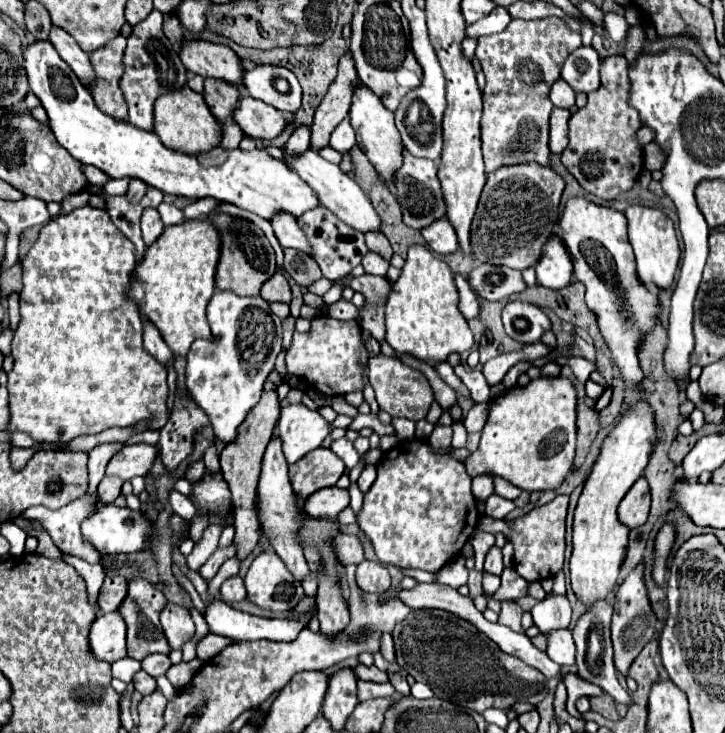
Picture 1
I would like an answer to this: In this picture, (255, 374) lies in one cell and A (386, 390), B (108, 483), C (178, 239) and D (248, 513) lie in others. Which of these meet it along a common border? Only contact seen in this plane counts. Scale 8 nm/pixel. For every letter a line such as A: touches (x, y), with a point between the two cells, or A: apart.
A: apart
B: apart
C: touches (208, 325)
D: touches (246, 416)

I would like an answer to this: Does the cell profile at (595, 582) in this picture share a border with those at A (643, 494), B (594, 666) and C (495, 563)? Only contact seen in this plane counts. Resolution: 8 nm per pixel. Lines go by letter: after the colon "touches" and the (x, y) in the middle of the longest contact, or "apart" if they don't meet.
A: touches (621, 501)
B: touches (600, 599)
C: apart

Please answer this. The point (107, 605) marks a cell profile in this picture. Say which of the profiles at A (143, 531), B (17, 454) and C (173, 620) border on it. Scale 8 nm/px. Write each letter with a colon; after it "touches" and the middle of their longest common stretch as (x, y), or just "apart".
A: apart
B: apart
C: apart

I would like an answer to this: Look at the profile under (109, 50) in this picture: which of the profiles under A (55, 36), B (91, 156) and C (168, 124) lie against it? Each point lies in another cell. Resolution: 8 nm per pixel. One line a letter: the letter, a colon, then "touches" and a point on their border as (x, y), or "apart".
A: touches (92, 69)
B: touches (104, 112)
C: apart

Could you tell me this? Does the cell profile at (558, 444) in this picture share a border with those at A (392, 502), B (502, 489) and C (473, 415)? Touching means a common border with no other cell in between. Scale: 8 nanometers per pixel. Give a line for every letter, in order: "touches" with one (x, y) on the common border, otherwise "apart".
A: touches (466, 470)
B: touches (509, 482)
C: touches (487, 417)

